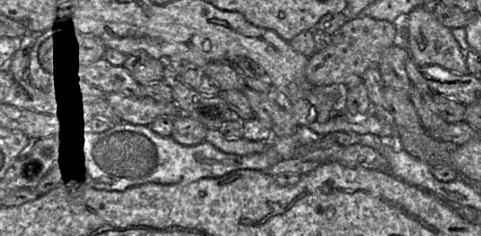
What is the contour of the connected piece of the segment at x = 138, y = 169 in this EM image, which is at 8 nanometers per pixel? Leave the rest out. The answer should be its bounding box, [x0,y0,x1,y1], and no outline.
[59,122,282,191]

